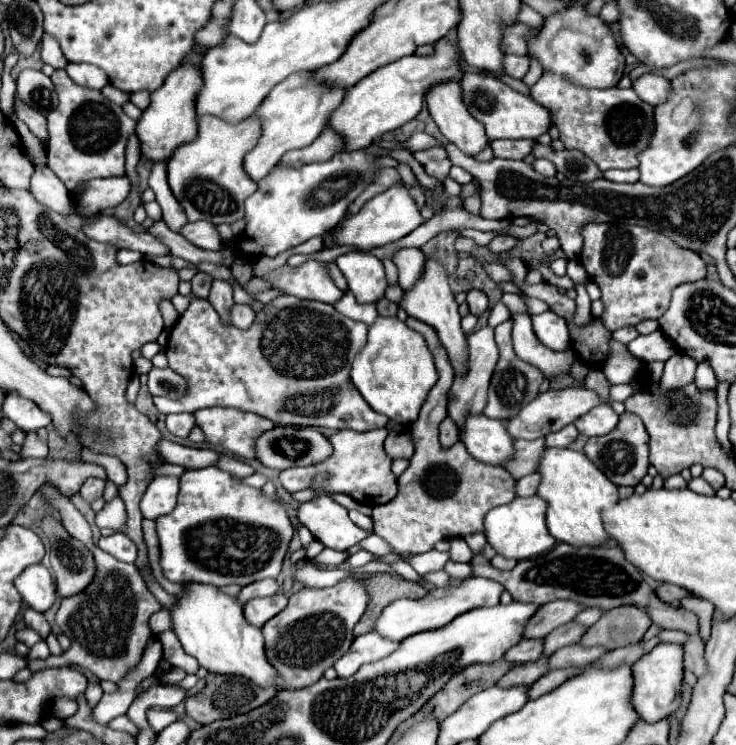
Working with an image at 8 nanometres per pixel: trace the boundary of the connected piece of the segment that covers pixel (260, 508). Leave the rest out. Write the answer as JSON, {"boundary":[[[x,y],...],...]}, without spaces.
{"boundary":[[[217,466],[187,470],[181,476],[177,506],[173,512],[157,518],[159,566],[167,580],[181,586],[211,584],[221,588],[229,584],[245,586],[263,578],[277,578],[293,532],[295,530],[285,508],[277,500],[263,496],[261,490],[233,480],[231,474],[219,470]]]}

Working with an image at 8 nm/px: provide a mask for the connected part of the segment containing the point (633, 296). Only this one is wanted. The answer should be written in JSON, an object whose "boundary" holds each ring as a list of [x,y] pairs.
{"boundary":[[[587,224],[583,228],[585,246],[579,256],[591,280],[601,288],[605,304],[599,320],[609,332],[635,326],[643,320],[657,320],[669,306],[671,290],[677,284],[705,278],[705,262],[697,252],[677,248],[673,240],[641,226],[627,224]]]}

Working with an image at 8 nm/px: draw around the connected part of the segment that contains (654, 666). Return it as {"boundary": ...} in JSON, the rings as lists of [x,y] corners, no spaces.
{"boundary":[[[659,644],[649,654],[633,664],[635,690],[633,706],[645,722],[657,722],[671,716],[681,704],[681,684],[683,684],[683,646],[681,644]]]}

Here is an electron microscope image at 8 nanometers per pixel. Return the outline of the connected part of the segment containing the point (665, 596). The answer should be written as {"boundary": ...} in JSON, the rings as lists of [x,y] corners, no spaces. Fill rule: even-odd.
{"boundary":[[[661,584],[661,588],[657,588],[657,596],[661,596],[661,600],[667,600],[671,604],[675,600],[683,600],[683,598],[693,596],[693,594],[681,586],[675,586],[675,584]]]}

